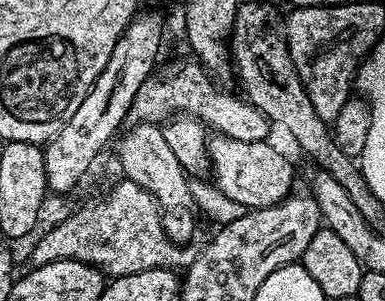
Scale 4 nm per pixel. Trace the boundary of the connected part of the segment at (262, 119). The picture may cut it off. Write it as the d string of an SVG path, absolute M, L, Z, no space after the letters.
M201 63L186 64L183 68L174 68L163 76L150 75L135 96L129 111L129 119L134 122L158 124L169 120L175 114L194 116L207 129L217 135L236 138L236 142L260 142L269 137L272 125L265 114L241 95L233 96L213 84L211 73Z

